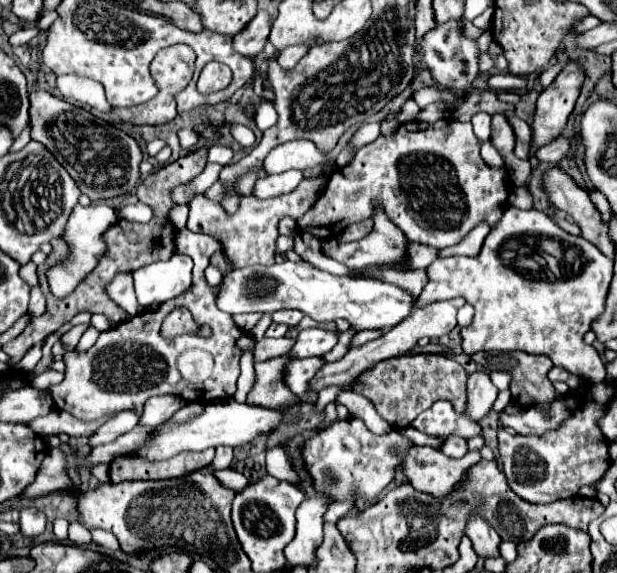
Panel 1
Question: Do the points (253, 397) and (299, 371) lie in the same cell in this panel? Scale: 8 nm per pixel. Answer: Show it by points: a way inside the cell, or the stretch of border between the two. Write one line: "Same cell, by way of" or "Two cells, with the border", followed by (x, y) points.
Two cells, with the border (295, 359), (293, 363), (291, 363), (289, 367), (286, 368), (285, 381), (286, 384), (289, 385), (290, 390), (296, 396), (299, 396), (300, 402)

